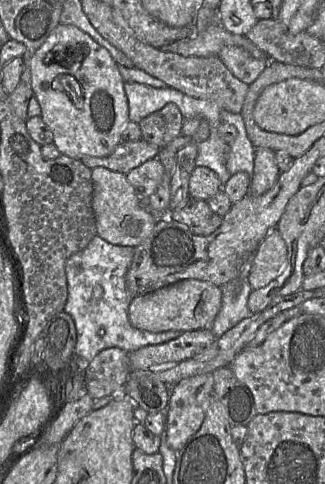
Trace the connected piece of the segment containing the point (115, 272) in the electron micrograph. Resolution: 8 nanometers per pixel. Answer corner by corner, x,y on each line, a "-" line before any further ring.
96,235
86,248
75,253
66,261
68,297
64,310
72,317
76,327
75,355
72,361
82,369
84,376
89,362
106,348
118,347
129,353
148,345
168,342
182,333
176,330
150,332
138,329
130,323
128,309
133,297
126,288
125,276
132,262
134,248
110,244

